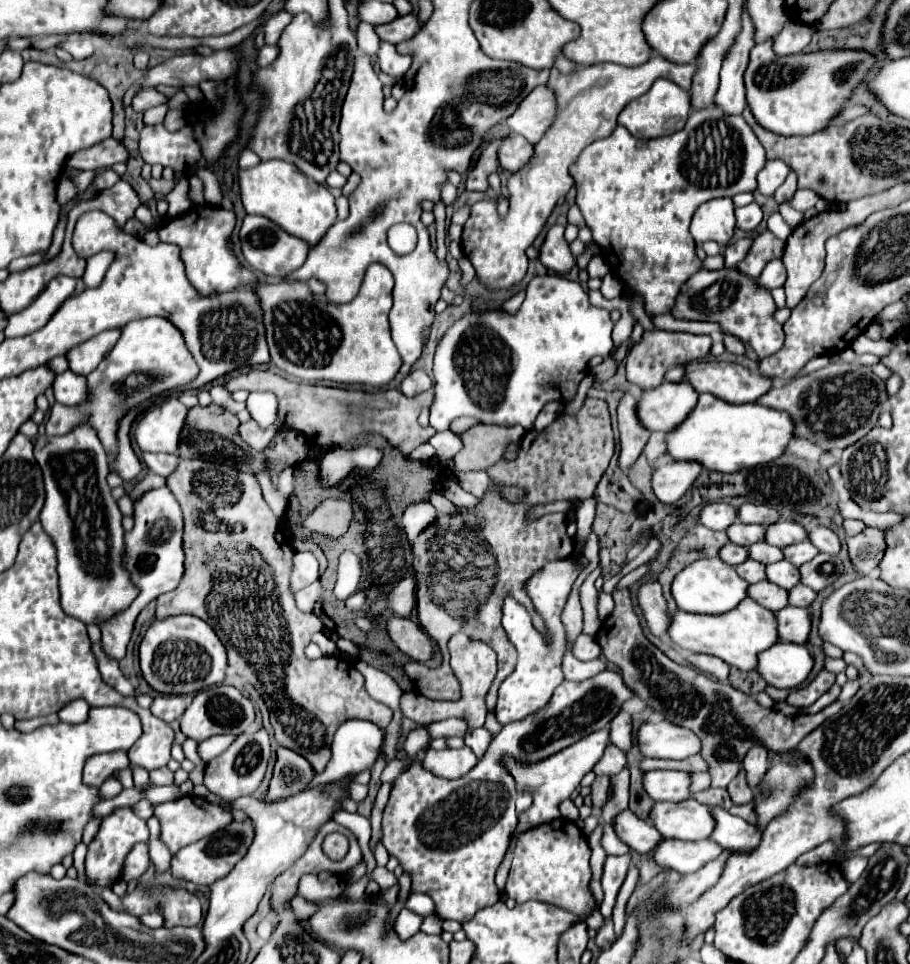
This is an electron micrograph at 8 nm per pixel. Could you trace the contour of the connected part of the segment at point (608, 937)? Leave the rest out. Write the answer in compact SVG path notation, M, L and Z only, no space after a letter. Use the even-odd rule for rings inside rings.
M605 920L603 926L601 926L601 930L599 930L599 934L597 934L595 942L597 942L599 948L609 948L615 940L617 940L617 936L615 936L615 930L613 930L613 922Z

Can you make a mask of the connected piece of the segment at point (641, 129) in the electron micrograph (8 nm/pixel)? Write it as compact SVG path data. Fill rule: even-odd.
M659 78L659 80L655 80L655 84L651 86L651 90L647 94L643 94L641 98L629 102L621 110L619 124L627 126L629 132L633 136L637 136L637 138L659 138L659 136L667 136L667 134L673 134L673 132L681 130L685 126L685 122L687 122L689 110L691 110L689 92L685 92L675 82Z

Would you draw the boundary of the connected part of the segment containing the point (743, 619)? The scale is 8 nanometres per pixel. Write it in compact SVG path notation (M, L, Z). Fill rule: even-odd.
M745 598L735 610L725 614L687 614L687 612L673 612L669 638L675 648L689 650L689 652L703 652L725 660L729 666L739 670L755 670L757 668L757 654L767 650L769 646L779 642L775 614L761 604L753 602L753 598Z

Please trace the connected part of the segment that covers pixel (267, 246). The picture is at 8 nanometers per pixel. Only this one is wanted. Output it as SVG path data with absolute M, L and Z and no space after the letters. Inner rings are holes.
M245 216L241 226L241 248L249 266L267 276L281 276L281 278L297 270L305 262L309 252L309 244L305 240L287 234L281 226L277 226L265 216Z

